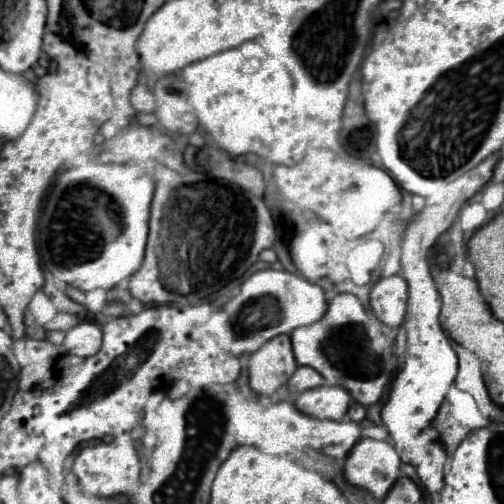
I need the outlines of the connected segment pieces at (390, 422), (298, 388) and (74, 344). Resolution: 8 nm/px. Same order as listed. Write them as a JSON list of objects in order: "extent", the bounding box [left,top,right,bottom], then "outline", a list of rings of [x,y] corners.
[{"extent":[381,156,497,436],"outline":[[[489,156],[479,166],[457,178],[455,182],[447,184],[439,192],[427,198],[425,208],[415,214],[413,222],[407,226],[403,246],[401,246],[401,274],[409,284],[409,302],[407,302],[407,316],[403,326],[399,328],[397,340],[395,340],[395,354],[399,362],[399,374],[393,382],[389,402],[381,410],[383,424],[389,428],[389,432],[403,432],[407,436],[417,436],[423,428],[431,424],[431,420],[437,414],[439,404],[445,398],[445,392],[455,380],[457,374],[457,354],[451,348],[441,322],[439,322],[439,310],[441,310],[441,298],[435,288],[435,282],[429,272],[427,264],[427,252],[435,244],[435,240],[453,224],[455,216],[459,214],[465,200],[469,200],[481,186],[491,178],[493,166],[497,156]]]},{"extent":[287,366,325,394],"outline":[[[299,366],[295,370],[295,374],[289,378],[287,388],[291,394],[301,394],[305,390],[311,390],[311,388],[317,388],[323,384],[325,384],[325,378],[321,374],[317,374],[317,370],[313,370],[309,366]]]},{"extent":[63,322,101,356],"outline":[[[81,322],[65,334],[63,346],[73,356],[93,356],[101,348],[101,328],[91,322]]]}]

